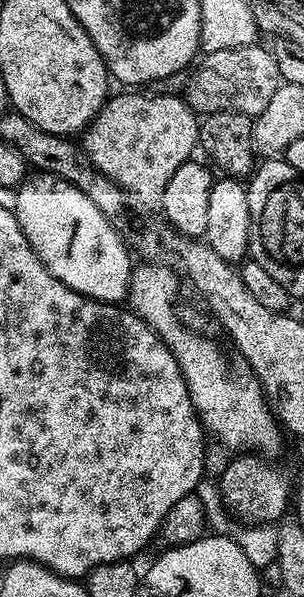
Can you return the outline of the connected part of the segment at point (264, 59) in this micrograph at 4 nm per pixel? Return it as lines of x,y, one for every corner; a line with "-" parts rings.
261,46
232,47
208,52
204,56
205,60
202,58
192,68
193,75
191,71
185,80
185,104
201,117
220,111
238,111
240,115
250,117
263,113
263,109
271,105
271,97
275,97
283,80
279,65
275,65
272,50
268,46

